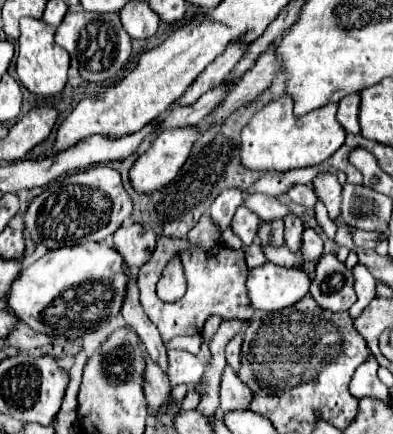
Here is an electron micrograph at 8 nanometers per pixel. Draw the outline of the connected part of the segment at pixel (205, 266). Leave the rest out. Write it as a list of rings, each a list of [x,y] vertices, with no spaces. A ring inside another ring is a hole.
[[[158,237],[156,249],[150,253],[148,261],[138,271],[138,289],[140,289],[140,301],[144,307],[144,313],[150,317],[150,321],[158,327],[162,339],[168,343],[170,339],[178,335],[198,335],[208,321],[208,317],[218,315],[222,319],[250,319],[254,309],[248,297],[246,287],[248,267],[244,261],[244,251],[228,249],[224,245],[218,245],[216,253],[202,251],[200,247],[192,245],[188,239],[174,239],[174,237]],[[178,257],[184,265],[186,275],[186,295],[176,303],[164,303],[156,295],[156,283],[162,277],[162,271],[170,263],[170,259]]]

